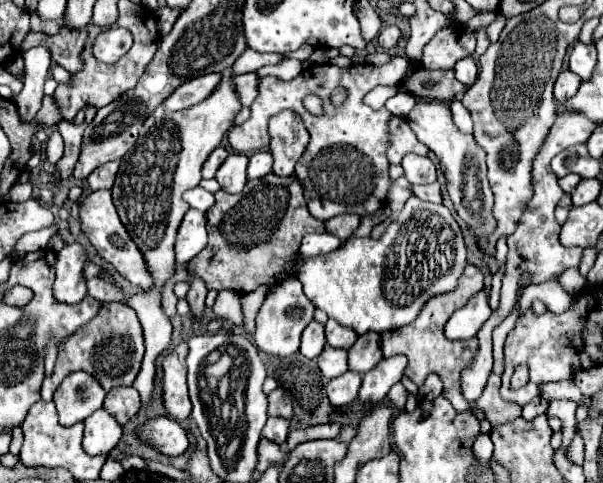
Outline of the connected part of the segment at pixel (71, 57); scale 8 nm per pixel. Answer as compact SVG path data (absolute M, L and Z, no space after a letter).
M63 26L61 32L55 36L43 32L30 32L20 48L26 51L38 45L51 46L51 60L61 64L65 70L69 70L73 74L75 70L81 70L79 54L83 50L85 38L87 38L85 28L77 30L77 28Z

